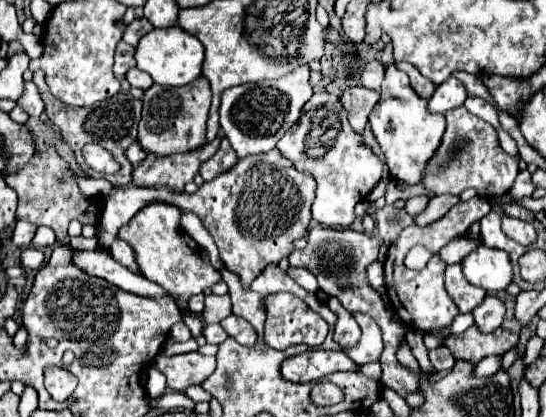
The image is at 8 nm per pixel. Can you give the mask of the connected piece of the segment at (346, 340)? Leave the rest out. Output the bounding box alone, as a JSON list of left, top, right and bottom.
[329,299,361,349]

